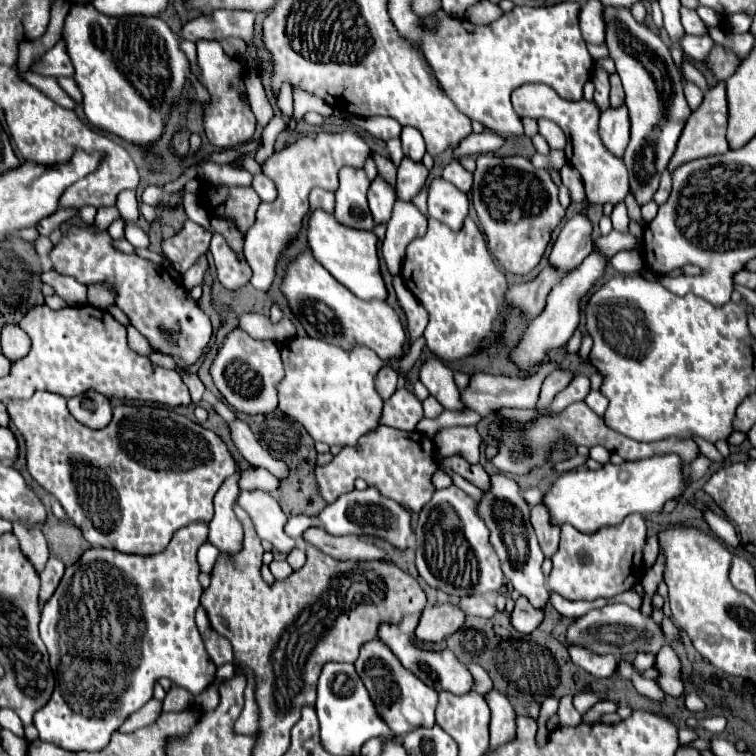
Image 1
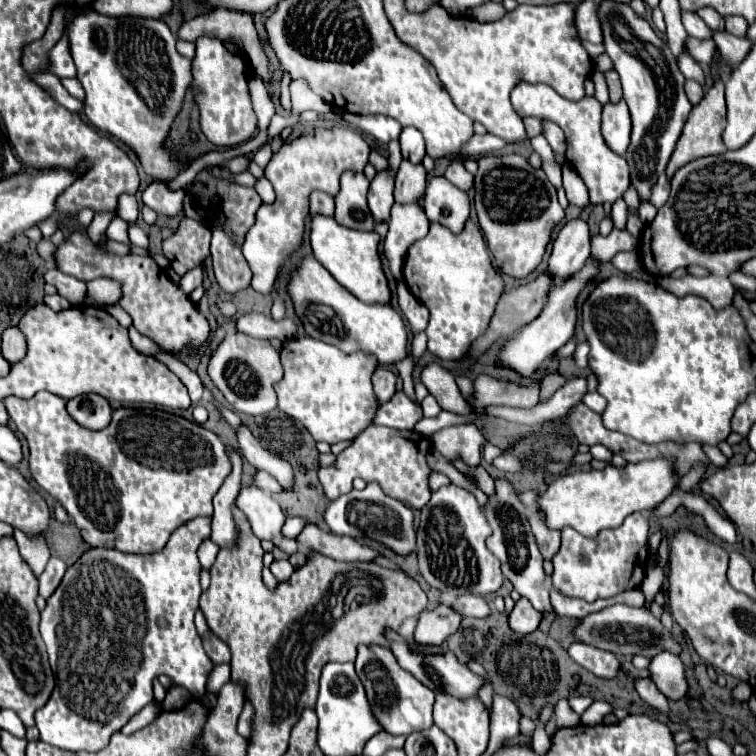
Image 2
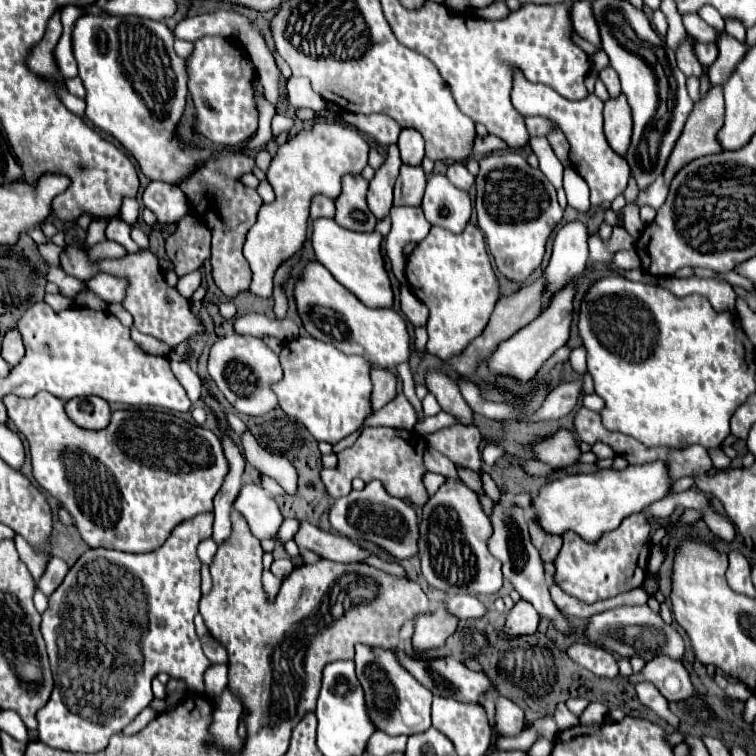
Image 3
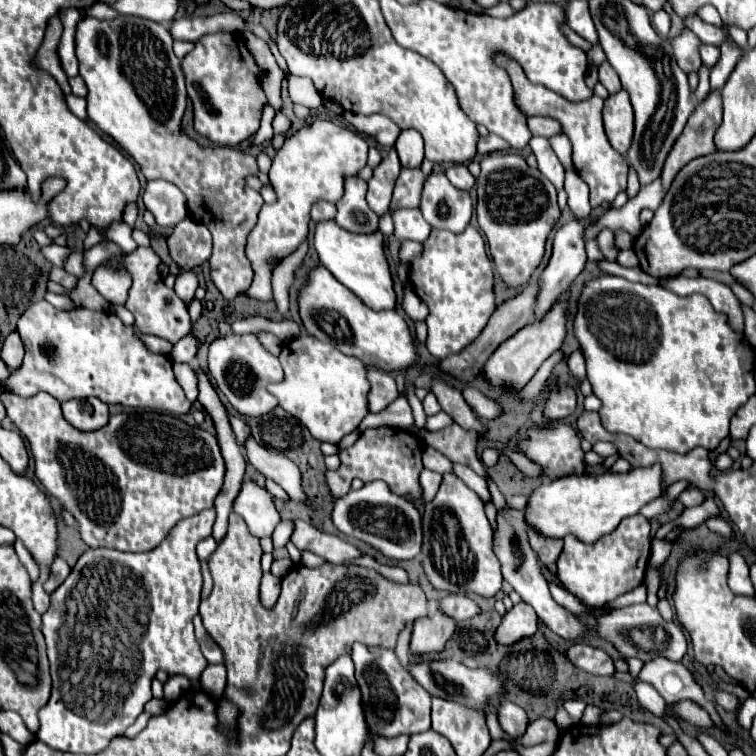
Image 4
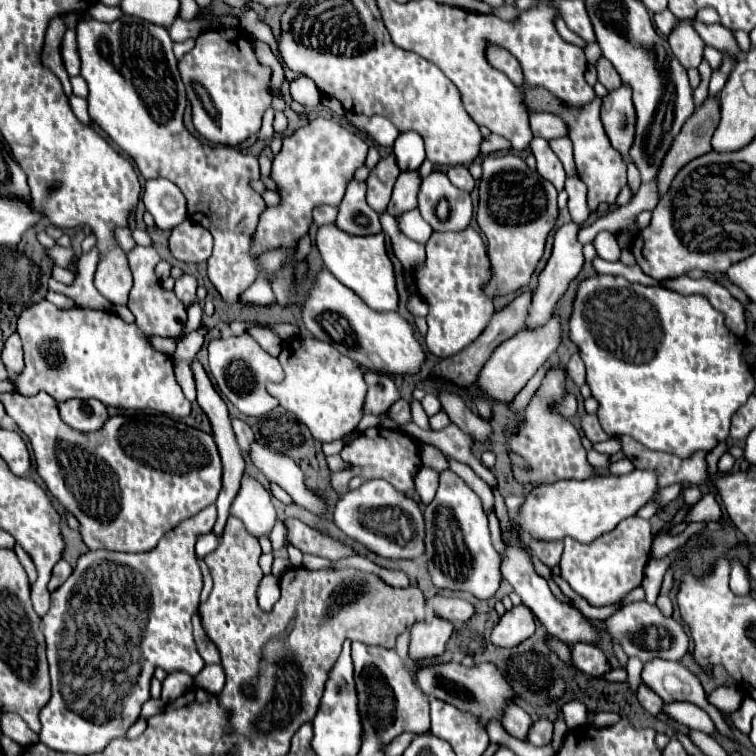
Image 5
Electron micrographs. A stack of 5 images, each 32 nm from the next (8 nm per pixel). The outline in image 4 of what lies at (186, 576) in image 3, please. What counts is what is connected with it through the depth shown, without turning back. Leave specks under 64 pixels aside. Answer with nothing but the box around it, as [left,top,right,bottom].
[36,508,216,754]

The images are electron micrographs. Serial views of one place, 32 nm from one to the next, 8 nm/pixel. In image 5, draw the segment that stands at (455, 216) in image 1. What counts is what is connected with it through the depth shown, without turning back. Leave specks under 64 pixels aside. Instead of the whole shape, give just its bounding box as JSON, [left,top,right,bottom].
[418,170,472,232]

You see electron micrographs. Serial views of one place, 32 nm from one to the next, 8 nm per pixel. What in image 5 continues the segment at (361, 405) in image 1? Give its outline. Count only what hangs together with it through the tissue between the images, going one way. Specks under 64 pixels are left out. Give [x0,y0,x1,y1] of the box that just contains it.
[268,338,366,442]

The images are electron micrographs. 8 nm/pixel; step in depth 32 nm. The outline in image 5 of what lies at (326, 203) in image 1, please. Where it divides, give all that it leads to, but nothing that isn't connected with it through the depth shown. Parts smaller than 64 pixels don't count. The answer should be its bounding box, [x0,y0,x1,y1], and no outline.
[314,206,338,226]

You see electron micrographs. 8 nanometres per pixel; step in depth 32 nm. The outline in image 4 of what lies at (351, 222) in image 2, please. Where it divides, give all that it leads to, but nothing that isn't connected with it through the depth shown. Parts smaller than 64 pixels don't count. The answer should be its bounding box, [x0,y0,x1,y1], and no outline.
[335,178,378,234]

